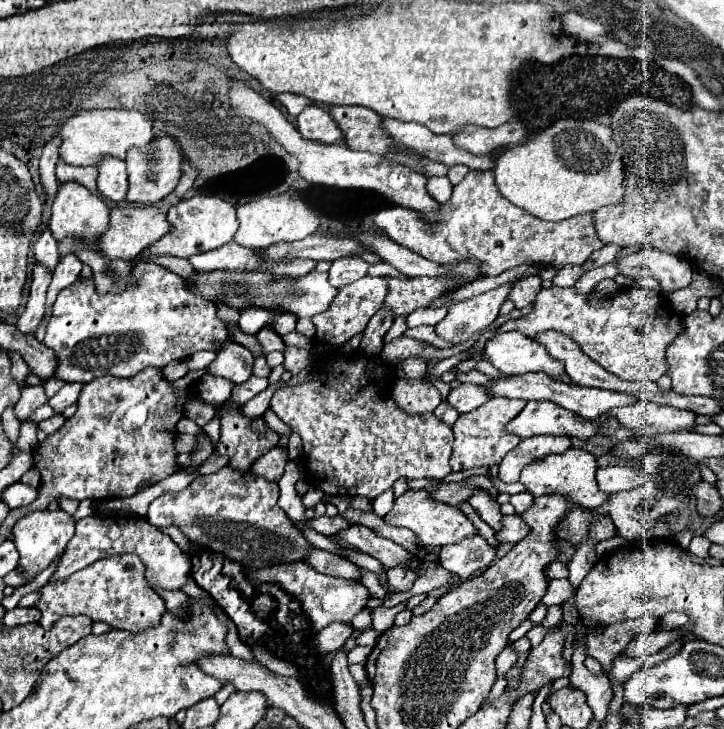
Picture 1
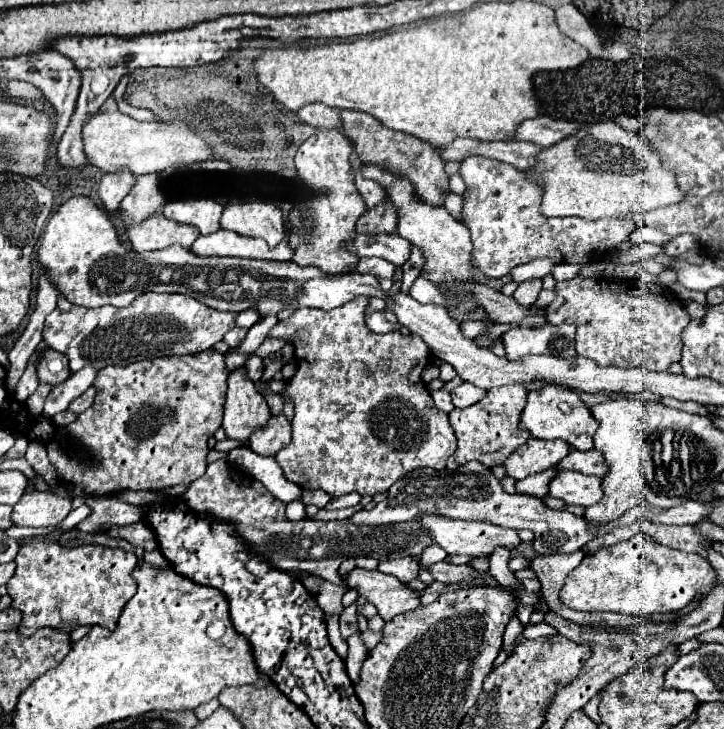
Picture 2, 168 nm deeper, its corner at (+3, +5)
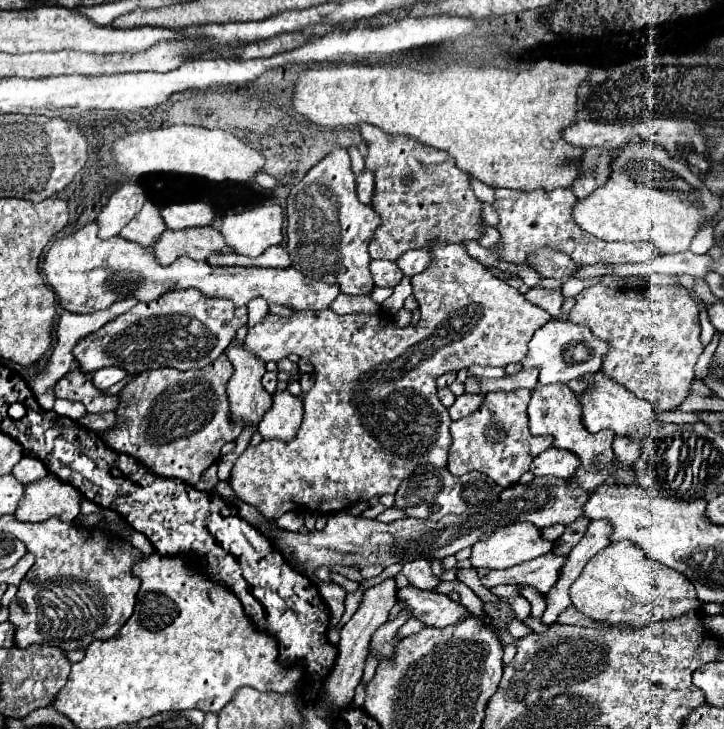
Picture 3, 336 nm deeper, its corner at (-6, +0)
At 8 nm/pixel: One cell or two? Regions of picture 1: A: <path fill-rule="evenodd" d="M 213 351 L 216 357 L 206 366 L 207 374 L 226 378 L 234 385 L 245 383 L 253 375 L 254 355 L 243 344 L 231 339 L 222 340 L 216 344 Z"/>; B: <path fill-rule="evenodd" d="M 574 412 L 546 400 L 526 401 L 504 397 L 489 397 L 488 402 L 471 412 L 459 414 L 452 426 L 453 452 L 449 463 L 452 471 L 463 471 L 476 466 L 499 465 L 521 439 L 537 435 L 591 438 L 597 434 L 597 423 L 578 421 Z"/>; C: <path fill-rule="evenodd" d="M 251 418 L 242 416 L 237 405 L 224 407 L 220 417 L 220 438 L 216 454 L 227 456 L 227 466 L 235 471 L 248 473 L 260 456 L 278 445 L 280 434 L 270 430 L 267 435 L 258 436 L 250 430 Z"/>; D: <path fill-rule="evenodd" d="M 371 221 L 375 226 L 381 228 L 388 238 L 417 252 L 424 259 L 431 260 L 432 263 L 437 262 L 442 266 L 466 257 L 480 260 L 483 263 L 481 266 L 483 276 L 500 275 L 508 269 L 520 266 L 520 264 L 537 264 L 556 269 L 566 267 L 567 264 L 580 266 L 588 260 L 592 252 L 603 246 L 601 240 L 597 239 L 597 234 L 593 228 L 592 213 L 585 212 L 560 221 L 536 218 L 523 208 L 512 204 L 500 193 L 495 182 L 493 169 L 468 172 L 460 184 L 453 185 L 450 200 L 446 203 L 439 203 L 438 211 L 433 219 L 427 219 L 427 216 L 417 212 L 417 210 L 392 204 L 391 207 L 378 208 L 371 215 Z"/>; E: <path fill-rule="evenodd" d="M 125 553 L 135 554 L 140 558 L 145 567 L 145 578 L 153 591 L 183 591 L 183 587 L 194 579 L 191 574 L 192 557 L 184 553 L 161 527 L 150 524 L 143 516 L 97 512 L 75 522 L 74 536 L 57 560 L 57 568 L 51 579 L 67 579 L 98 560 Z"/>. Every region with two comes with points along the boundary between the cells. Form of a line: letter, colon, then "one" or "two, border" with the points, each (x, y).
A: one
B: two, border (527, 401), (520, 411), (504, 426), (508, 432), (520, 439)
C: one
D: one
E: one

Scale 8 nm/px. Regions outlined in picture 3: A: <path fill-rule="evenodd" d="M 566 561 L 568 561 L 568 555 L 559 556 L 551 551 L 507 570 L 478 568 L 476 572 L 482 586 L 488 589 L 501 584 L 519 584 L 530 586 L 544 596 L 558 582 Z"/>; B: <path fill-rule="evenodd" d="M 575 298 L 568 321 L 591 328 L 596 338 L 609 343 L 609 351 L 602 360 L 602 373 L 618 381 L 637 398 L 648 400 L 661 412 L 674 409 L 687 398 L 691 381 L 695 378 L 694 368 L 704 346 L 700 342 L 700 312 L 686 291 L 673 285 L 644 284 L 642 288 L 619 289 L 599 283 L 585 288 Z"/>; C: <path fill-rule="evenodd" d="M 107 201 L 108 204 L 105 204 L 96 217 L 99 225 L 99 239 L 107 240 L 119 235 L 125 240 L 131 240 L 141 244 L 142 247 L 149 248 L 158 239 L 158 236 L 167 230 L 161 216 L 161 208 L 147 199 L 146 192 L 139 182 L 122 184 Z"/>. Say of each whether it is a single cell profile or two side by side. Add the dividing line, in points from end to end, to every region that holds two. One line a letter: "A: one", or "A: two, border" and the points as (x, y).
A: one
B: one
C: two, border (147, 199), (137, 213), (121, 229), (119, 235)

